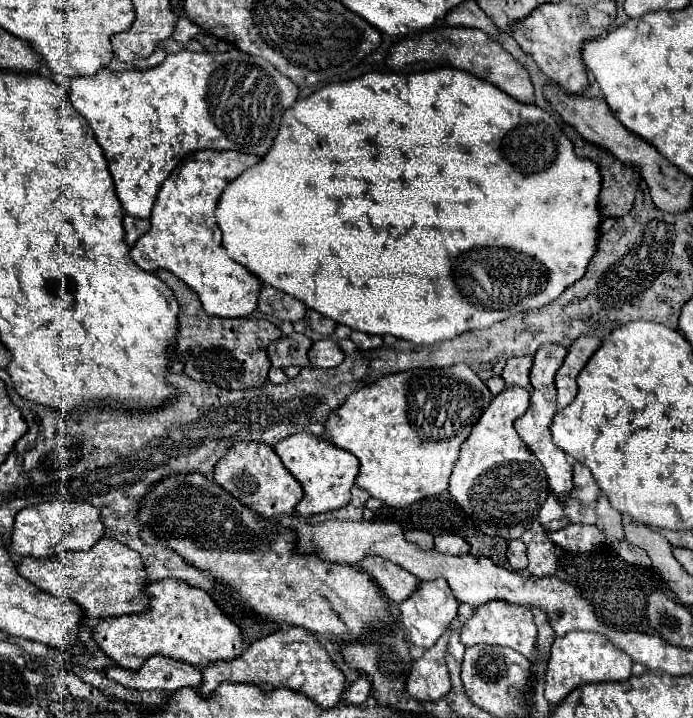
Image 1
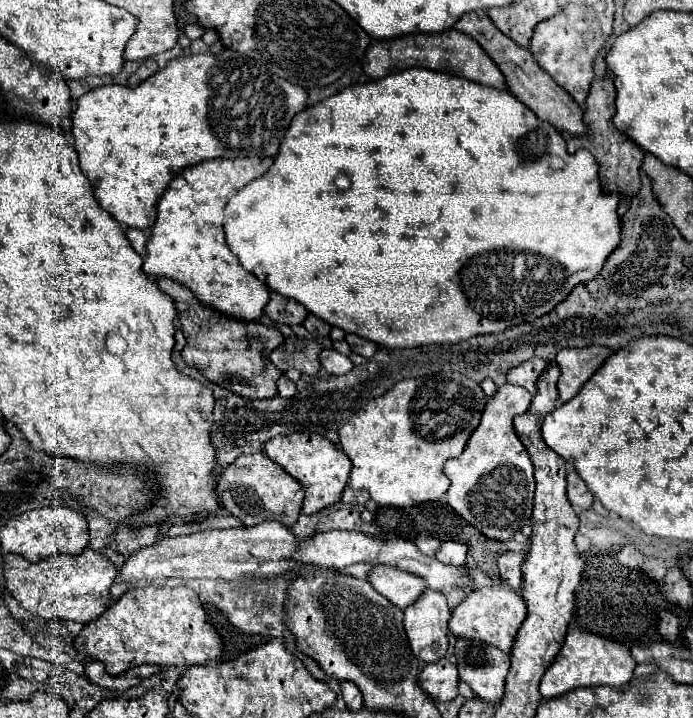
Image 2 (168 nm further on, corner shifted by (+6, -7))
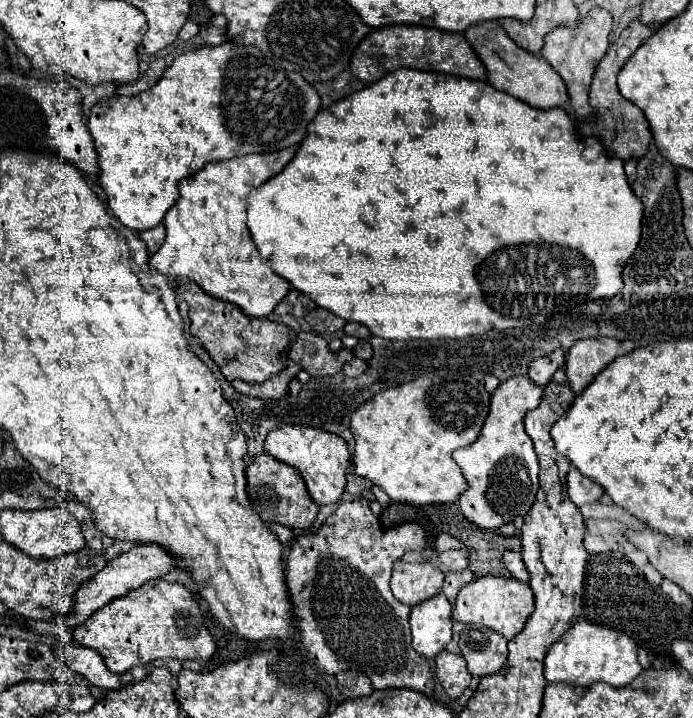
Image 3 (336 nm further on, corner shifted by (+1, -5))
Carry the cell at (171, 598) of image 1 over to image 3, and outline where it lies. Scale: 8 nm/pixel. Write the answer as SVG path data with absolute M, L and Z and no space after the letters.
M167 580L147 582L93 612L87 622L73 630L73 640L97 650L115 674L161 658L209 660L215 652L215 640L205 628L199 602L195 600L197 596L183 584L171 584Z

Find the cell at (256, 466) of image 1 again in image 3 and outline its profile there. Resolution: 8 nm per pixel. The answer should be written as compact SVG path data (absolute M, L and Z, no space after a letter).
M261 454L261 456L255 456L255 460L247 466L245 474L247 474L247 494L251 500L251 506L261 516L263 522L267 524L277 522L293 530L309 528L313 524L319 512L319 506L311 500L301 474L293 466L279 462L269 454Z

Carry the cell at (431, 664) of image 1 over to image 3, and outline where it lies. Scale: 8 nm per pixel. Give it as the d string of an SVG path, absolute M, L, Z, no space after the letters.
M447 650L437 654L437 658L435 658L435 674L437 674L443 690L447 692L447 696L451 700L457 700L471 682L471 676L467 672L467 664L465 664L463 656L451 654Z

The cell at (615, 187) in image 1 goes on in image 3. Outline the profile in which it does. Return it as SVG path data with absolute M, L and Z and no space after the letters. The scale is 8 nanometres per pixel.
M639 20L631 22L629 28L625 28L621 32L621 36L609 46L605 58L599 62L595 76L593 76L593 84L591 84L591 92L589 92L589 104L591 108L597 112L589 122L583 122L581 128L577 128L579 138L587 138L587 136L597 136L603 142L605 154L621 158L621 160L631 160L637 158L641 160L647 150L649 150L649 140L651 140L651 132L649 132L649 122L645 120L643 112L627 102L619 92L617 92L617 74L619 70L625 66L625 62L631 58L631 54L643 44L643 40L647 40L651 34L655 32L653 26L643 26Z

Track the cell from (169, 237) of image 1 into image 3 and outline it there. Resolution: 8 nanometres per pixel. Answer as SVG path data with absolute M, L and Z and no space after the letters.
M297 146L271 152L247 154L231 160L207 164L203 170L179 182L179 200L165 214L165 242L151 254L149 266L165 276L189 278L207 294L239 306L247 316L263 318L289 292L289 282L277 276L265 260L259 258L245 226L245 198L251 188L261 186L279 174L293 158Z

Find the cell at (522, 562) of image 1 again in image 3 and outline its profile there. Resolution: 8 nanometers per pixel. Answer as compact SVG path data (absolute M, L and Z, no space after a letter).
M505 552L503 554L503 564L511 572L513 578L517 578L521 582L529 580L529 572L527 572L523 560L521 560L521 552Z

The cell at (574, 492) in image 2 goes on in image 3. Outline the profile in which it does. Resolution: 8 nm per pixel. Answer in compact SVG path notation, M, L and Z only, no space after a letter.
M571 466L567 474L567 494L575 506L583 506L583 504L597 502L605 492L593 480L587 480L583 474L579 474L575 466Z

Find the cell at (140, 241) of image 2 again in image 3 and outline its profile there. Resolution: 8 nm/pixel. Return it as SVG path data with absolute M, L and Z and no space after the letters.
M163 224L151 228L151 230L145 230L145 232L139 232L139 238L147 244L147 250L149 254L153 254L161 244L163 244L163 238L165 238L165 228Z

